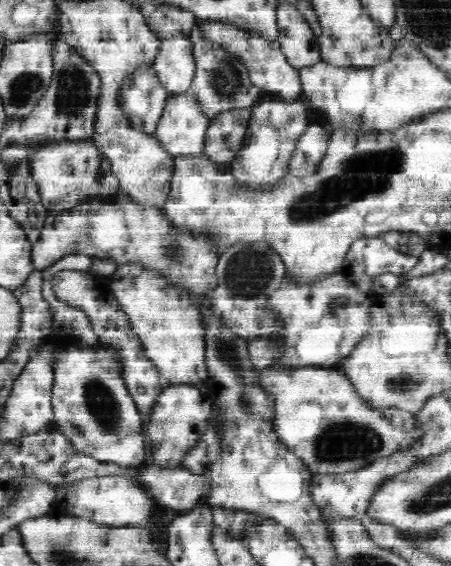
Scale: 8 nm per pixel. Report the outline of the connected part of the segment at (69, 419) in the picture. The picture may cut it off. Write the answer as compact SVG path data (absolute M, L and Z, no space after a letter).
M97 345L95 348L69 348L57 358L52 388L54 427L61 431L77 452L139 469L149 455L146 431L138 406L126 388L115 352Z

